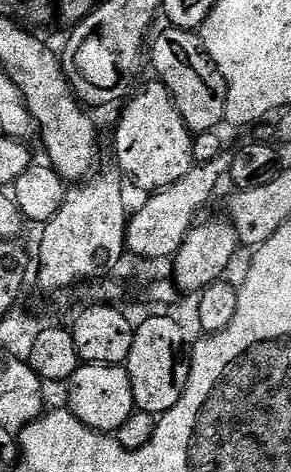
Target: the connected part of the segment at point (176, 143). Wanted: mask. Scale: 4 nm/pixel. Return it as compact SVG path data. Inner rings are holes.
M161 83L154 84L141 90L135 98L132 96L122 106L123 114L115 129L115 157L119 160L118 168L122 176L131 178L150 191L168 189L193 168L193 134L181 119L175 101L166 87Z

